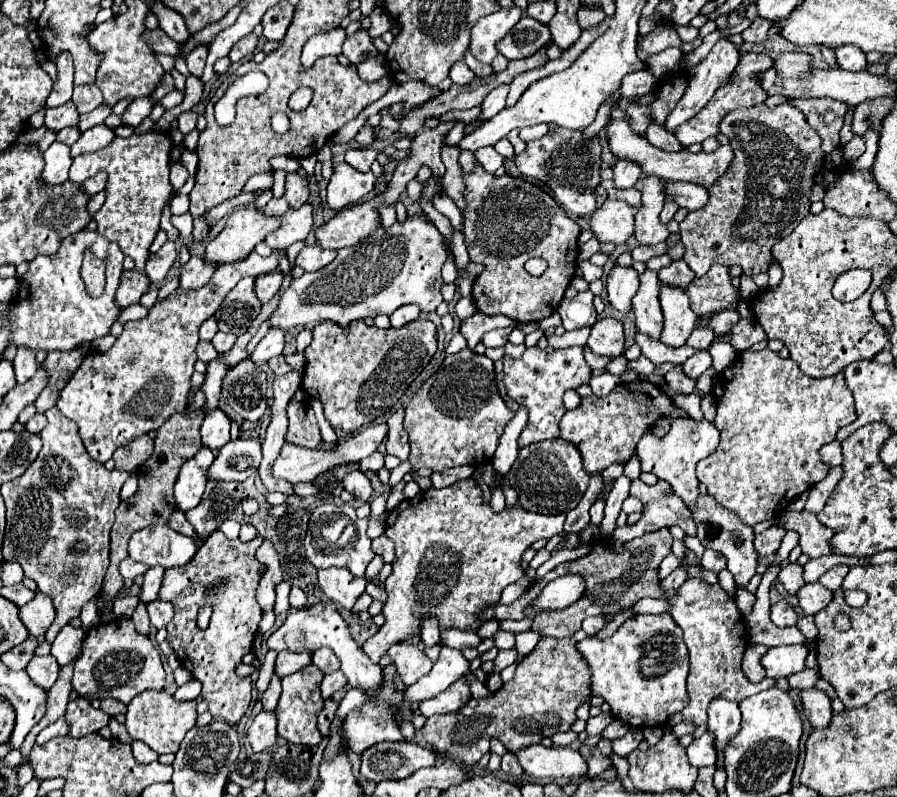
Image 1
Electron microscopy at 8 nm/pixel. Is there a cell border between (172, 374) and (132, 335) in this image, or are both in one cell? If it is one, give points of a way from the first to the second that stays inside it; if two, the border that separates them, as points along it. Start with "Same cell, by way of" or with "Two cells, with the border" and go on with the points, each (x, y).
Same cell, by way of (161, 366)

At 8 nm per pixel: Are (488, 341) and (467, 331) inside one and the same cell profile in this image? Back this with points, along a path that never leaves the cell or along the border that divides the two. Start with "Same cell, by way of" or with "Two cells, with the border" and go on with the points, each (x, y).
Two cells, with the border (480, 341), (480, 338), (487, 331), (496, 328), (503, 328), (506, 326), (514, 327)

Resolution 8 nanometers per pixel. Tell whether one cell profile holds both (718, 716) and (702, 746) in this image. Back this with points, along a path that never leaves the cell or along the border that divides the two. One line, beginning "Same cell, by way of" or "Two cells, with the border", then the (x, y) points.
Two cells, with the border (708, 730), (711, 730), (711, 733), (715, 734), (715, 745), (718, 753), (718, 761), (716, 766)

